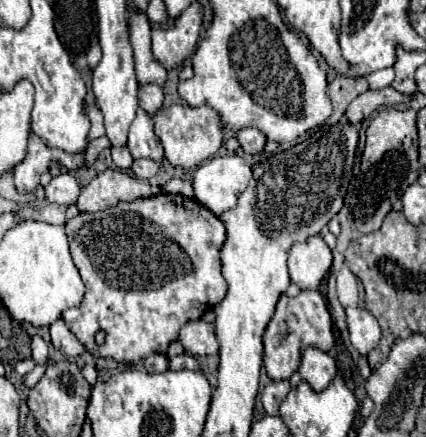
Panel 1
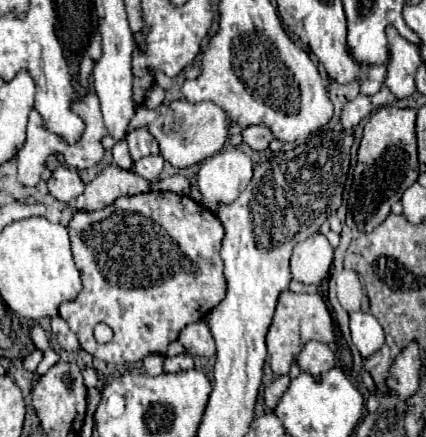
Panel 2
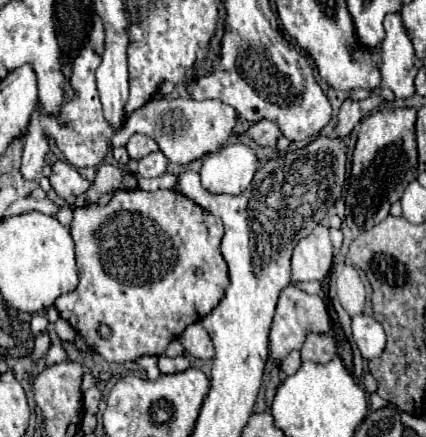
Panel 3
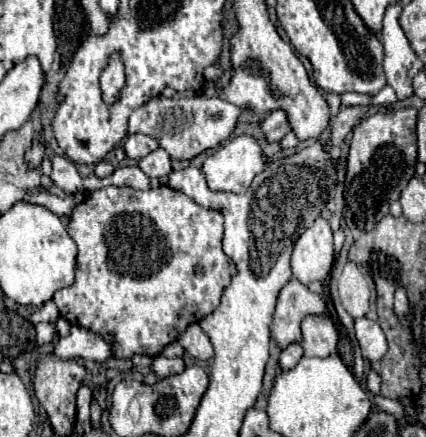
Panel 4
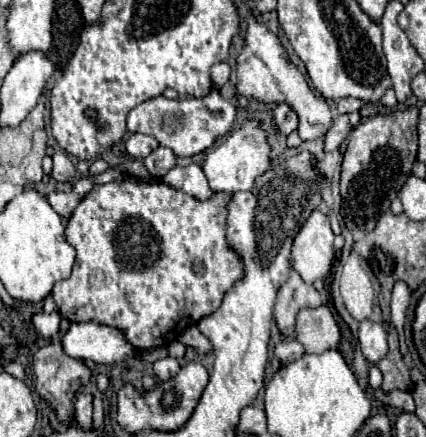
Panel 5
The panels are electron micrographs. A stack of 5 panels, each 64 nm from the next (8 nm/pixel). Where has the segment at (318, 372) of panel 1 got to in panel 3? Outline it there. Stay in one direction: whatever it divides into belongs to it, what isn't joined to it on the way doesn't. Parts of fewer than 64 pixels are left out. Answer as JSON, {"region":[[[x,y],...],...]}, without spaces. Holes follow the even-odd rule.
{"region":[[[308,334],[300,354],[302,354],[302,362],[316,362],[316,364],[330,362],[336,356],[336,346],[332,340],[332,334],[328,334],[328,336]]]}

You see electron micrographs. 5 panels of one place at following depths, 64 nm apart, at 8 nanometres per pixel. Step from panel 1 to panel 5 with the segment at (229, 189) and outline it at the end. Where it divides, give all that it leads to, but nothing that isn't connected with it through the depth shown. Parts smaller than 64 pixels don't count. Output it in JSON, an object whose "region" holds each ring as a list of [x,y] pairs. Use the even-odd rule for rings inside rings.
{"region":[[[256,120],[246,122],[242,128],[232,132],[226,138],[226,142],[210,148],[202,164],[202,170],[208,178],[212,192],[228,192],[228,194],[238,190],[250,190],[256,176],[264,174],[268,168],[270,168],[270,144],[266,142],[266,134],[260,130]]]}

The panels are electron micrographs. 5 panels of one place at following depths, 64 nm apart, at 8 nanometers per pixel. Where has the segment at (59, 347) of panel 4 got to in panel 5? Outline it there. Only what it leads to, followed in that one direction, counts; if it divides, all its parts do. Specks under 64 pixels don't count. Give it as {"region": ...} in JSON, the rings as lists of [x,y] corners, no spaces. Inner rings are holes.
{"region":[[[94,322],[72,324],[62,336],[62,350],[72,358],[98,364],[114,364],[136,356],[136,350],[124,340],[120,330]]]}

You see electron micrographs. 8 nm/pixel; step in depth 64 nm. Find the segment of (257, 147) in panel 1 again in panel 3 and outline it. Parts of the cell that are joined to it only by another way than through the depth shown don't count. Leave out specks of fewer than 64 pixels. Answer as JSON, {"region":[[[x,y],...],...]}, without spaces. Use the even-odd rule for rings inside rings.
{"region":[[[260,120],[260,122],[252,124],[252,126],[246,130],[246,134],[248,134],[258,146],[262,146],[262,148],[274,146],[276,140],[280,138],[280,130],[278,130],[276,124],[272,124],[270,120]]]}

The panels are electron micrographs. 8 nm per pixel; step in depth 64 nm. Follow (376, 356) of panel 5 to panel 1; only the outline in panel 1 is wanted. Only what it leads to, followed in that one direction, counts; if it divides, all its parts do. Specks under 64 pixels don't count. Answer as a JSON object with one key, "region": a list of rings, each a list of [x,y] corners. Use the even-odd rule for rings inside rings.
{"region":[[[346,308],[346,324],[350,342],[360,354],[368,354],[380,342],[380,326],[364,308]]]}

